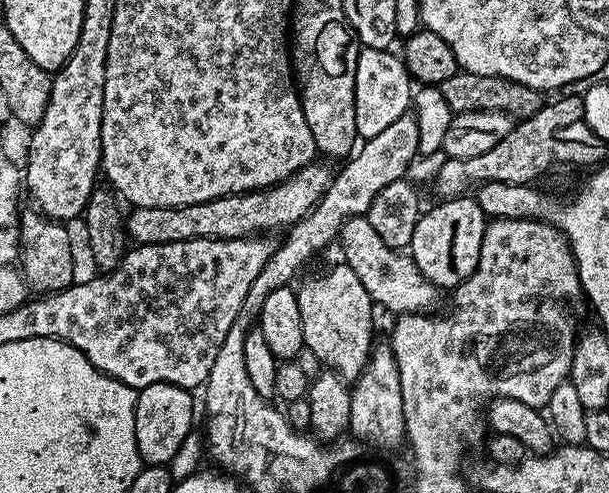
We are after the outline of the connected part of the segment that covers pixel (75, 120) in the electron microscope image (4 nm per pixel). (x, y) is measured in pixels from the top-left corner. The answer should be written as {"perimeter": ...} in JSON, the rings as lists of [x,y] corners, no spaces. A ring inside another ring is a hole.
{"perimeter":[[[79,43],[62,68],[53,74],[51,97],[47,110],[38,125],[32,129],[32,143],[24,166],[24,185],[30,188],[39,210],[51,221],[70,223],[73,217],[81,218],[86,212],[86,204],[96,187],[94,181],[100,177],[102,164],[102,104],[104,103],[104,75],[108,47],[104,43],[86,45]]]}

